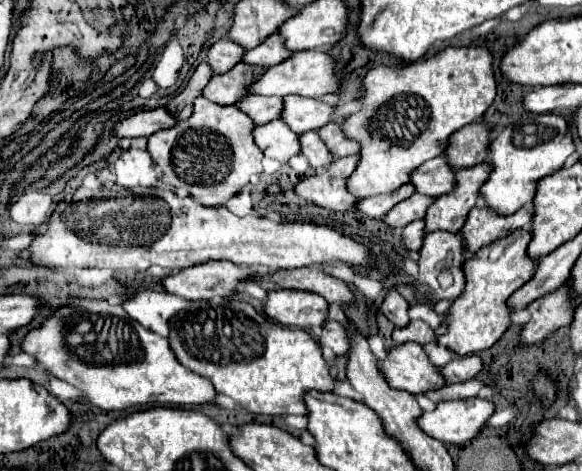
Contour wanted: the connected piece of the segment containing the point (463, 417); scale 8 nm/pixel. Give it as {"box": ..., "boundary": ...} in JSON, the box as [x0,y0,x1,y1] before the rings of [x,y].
{"box":[417,397,495,445],"boundary":[[[479,397],[465,401],[441,401],[433,411],[423,411],[417,425],[441,443],[459,445],[471,441],[479,433],[493,409],[495,405],[491,401]]]}

